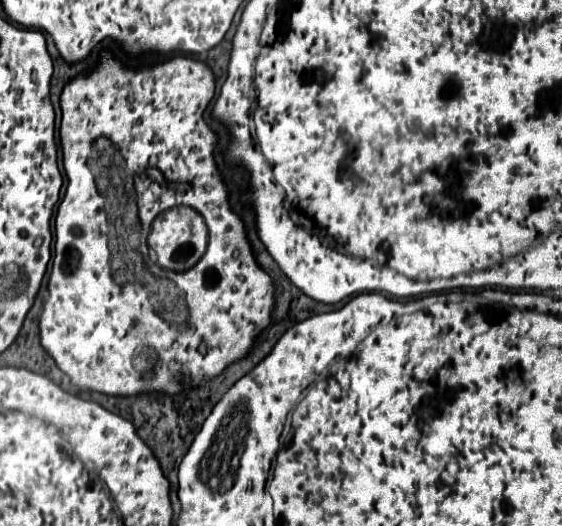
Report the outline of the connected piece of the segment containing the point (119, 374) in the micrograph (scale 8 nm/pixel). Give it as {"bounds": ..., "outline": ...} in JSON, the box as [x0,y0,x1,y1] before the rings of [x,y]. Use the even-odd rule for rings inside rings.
{"bounds":[39,51,275,397],"outline":[[[101,51],[97,67],[73,77],[61,91],[59,103],[63,119],[59,133],[69,185],[55,217],[55,259],[47,285],[49,297],[39,317],[39,335],[43,349],[81,391],[97,391],[113,397],[141,393],[181,395],[185,389],[199,387],[219,377],[229,365],[247,357],[255,349],[261,331],[267,329],[267,321],[271,321],[271,311],[275,311],[275,285],[271,277],[259,269],[251,253],[245,221],[229,207],[229,185],[219,173],[213,155],[217,133],[203,117],[213,97],[215,73],[203,61],[178,54],[161,63],[134,69],[111,51]],[[101,135],[103,151],[97,151],[95,141]],[[93,153],[95,175],[89,165],[89,155]],[[177,205],[197,209],[209,227],[207,253],[195,267],[183,273],[165,271],[147,255],[147,235],[153,219],[161,211]],[[181,299],[185,299],[187,315],[175,315],[175,311],[181,311]]]}

